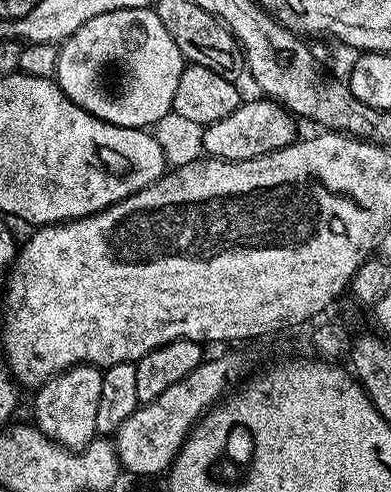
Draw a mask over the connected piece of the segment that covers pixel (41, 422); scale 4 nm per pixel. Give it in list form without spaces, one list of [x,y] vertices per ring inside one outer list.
[[[71,366],[62,374],[53,374],[35,391],[34,425],[50,440],[71,450],[80,450],[97,437],[94,416],[98,414],[98,396],[102,392],[102,373],[97,367]]]

